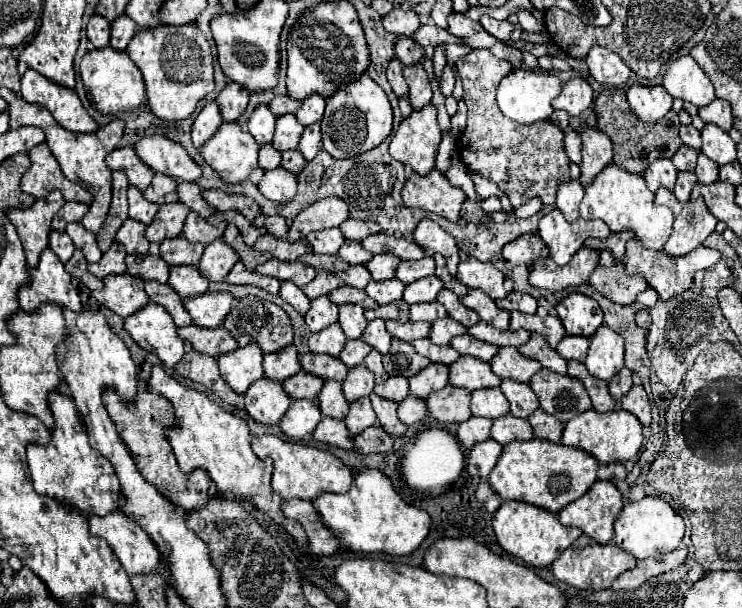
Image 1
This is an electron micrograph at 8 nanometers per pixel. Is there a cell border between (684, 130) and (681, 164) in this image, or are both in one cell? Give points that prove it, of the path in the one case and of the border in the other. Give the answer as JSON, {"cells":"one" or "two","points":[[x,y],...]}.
{"cells":"two","points":[[682,144],[688,145],[689,147],[693,147],[693,149],[700,150]]}

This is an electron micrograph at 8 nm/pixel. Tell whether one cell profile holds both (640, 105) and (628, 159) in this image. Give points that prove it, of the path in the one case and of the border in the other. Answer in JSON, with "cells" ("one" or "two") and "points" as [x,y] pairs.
{"cells":"two","points":[[626,92],[631,111],[639,119],[647,123],[660,121],[671,110]]}

